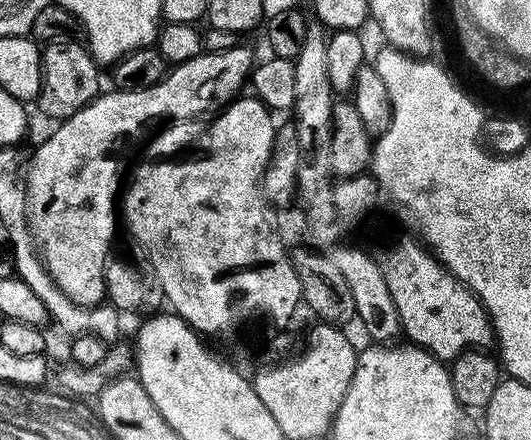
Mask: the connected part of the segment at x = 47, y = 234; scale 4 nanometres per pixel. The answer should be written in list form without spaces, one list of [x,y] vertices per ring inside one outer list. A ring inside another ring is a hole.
[[[244,44],[229,50],[201,52],[194,60],[173,65],[158,84],[141,90],[109,89],[101,92],[82,112],[63,119],[60,126],[32,154],[32,171],[26,174],[26,212],[34,227],[34,241],[44,269],[59,290],[74,304],[98,306],[105,301],[104,273],[113,257],[116,229],[120,226],[120,209],[132,194],[144,145],[152,138],[156,126],[152,122],[188,122],[200,120],[203,114],[215,115],[245,89],[254,57]]]

